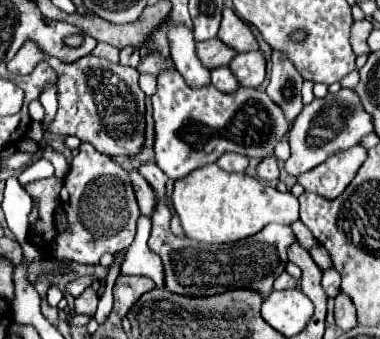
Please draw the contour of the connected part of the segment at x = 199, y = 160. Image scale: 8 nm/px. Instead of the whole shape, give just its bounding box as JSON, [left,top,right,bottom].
[151,69,289,179]

